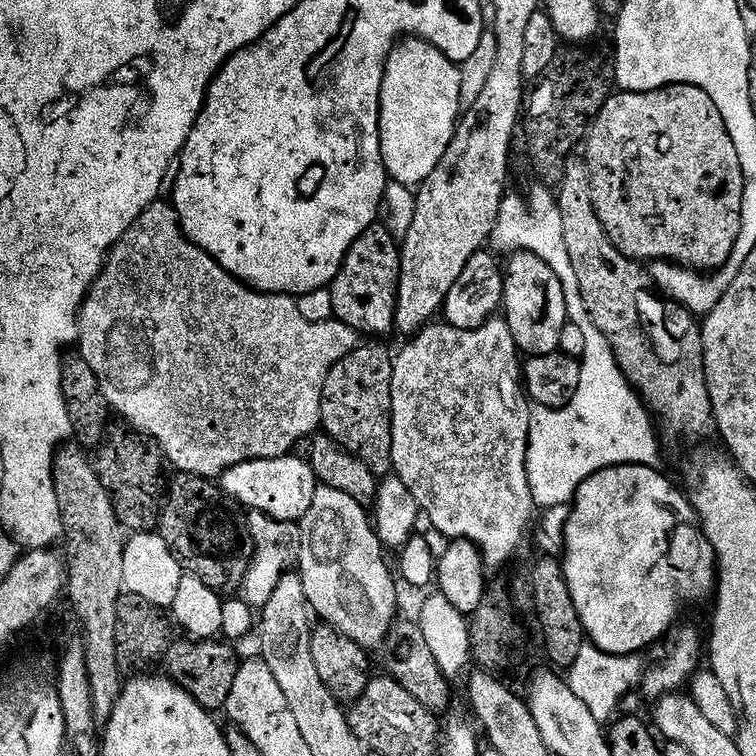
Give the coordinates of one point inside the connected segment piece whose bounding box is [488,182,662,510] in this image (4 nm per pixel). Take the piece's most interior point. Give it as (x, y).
(607, 424)

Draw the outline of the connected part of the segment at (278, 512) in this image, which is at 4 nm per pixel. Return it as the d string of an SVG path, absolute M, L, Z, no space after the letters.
M296 454L270 458L269 460L251 460L242 462L238 466L228 468L223 476L219 477L218 483L224 489L229 498L235 500L241 509L261 512L275 520L286 520L289 522L298 522L310 510L310 502L314 498L318 481L312 473L312 465L307 459L296 457Z

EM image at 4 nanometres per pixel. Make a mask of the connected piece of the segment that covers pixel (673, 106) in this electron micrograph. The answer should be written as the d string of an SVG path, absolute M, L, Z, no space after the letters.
M668 88L668 92L619 95L608 98L588 129L582 156L590 170L592 205L596 211L598 222L602 222L604 232L610 238L610 242L622 255L629 256L630 259L637 262L645 262L644 260L648 260L647 262L671 262L673 265L687 266L692 270L723 268L724 263L730 258L730 254L738 242L738 234L742 230L744 175L742 174L742 162L738 162L738 150L734 150L734 138L730 138L730 130L726 130L726 124L720 124L720 116L716 116L716 108L712 108L712 100L708 100L708 96L704 96L704 92L696 92L696 88Z

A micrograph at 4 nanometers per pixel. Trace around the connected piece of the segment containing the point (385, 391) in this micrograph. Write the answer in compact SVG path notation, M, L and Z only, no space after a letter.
M380 342L361 343L346 358L337 360L330 370L322 390L320 428L354 458L361 460L378 478L392 472L392 361L393 353L387 352Z

